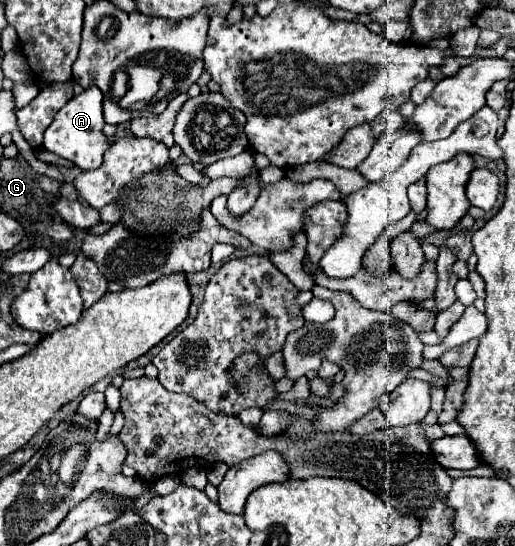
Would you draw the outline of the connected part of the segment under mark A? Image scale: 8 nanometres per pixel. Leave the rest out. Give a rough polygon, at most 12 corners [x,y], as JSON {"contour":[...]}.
{"contour":[[102,91],[74,95],[44,133],[44,147],[80,169],[96,169]]}

